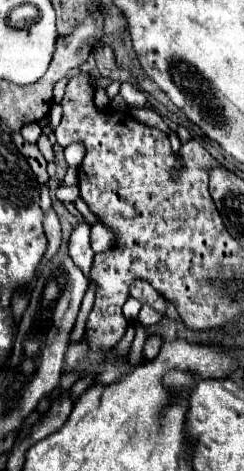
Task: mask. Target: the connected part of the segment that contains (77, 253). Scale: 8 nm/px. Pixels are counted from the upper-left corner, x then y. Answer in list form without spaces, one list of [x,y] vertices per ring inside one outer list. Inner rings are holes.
[[[81,222],[81,224],[73,226],[71,238],[69,238],[69,254],[75,260],[75,264],[83,270],[85,276],[89,276],[93,256],[95,256],[95,252],[91,250],[91,244],[89,244],[89,234],[91,234],[91,226],[87,222]]]

